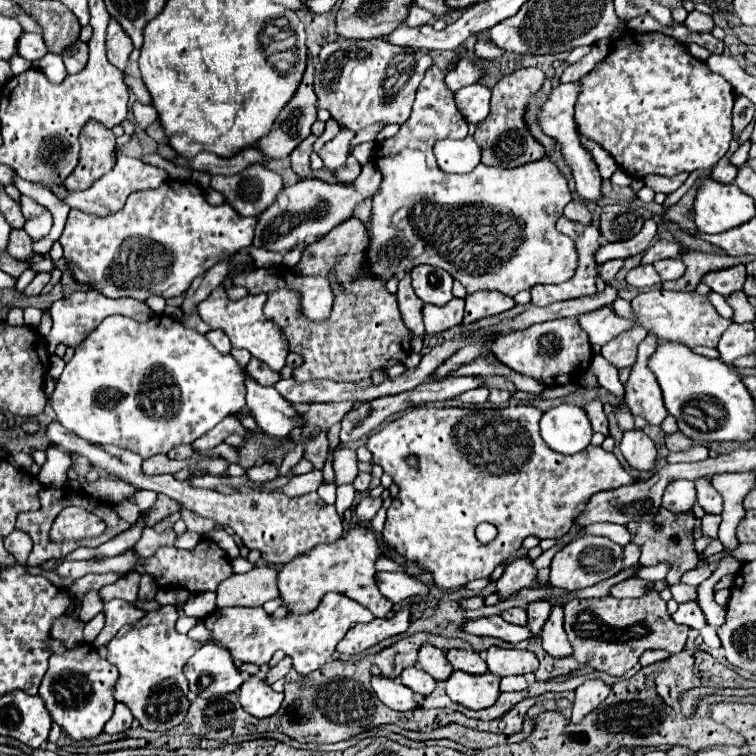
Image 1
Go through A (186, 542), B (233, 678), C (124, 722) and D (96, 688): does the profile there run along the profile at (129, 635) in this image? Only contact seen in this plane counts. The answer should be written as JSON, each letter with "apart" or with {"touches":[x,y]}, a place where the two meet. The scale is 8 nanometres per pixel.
{"A":"apart","B":{"touches":[189,658]},"C":{"touches":[128,708]},"D":{"touches":[117,677]}}

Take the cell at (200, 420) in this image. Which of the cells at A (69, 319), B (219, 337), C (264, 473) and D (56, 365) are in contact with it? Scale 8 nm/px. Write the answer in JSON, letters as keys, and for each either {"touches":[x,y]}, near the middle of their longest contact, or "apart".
{"A":{"touches":[112,315]},"B":{"touches":[214,347]},"C":"apart","D":{"touches":[61,372]}}

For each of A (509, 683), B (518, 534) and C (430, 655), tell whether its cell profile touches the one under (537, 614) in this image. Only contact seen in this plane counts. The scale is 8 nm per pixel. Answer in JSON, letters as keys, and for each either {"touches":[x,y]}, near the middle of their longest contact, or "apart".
{"A":"apart","B":"apart","C":"apart"}

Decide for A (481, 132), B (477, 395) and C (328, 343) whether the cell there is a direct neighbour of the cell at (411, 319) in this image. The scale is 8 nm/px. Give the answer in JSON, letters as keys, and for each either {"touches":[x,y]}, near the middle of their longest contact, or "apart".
{"A":"apart","B":"apart","C":{"touches":[405,323]}}

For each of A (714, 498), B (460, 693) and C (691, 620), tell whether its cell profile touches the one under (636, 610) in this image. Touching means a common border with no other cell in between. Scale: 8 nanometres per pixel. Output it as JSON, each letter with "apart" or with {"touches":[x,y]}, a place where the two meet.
{"A":"apart","B":"apart","C":{"touches":[680,623]}}

